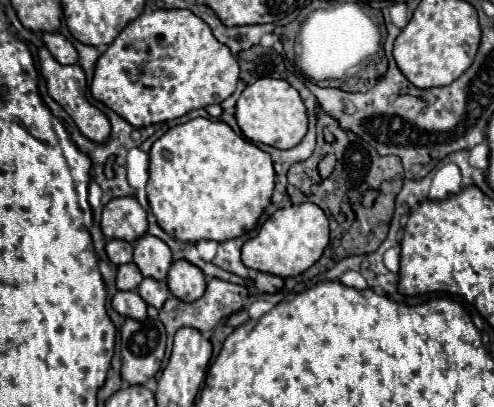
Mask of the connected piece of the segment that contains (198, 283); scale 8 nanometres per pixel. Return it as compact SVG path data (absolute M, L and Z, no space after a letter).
M176 260L168 272L168 288L180 300L194 302L206 290L204 272L198 266L192 266L190 262Z

